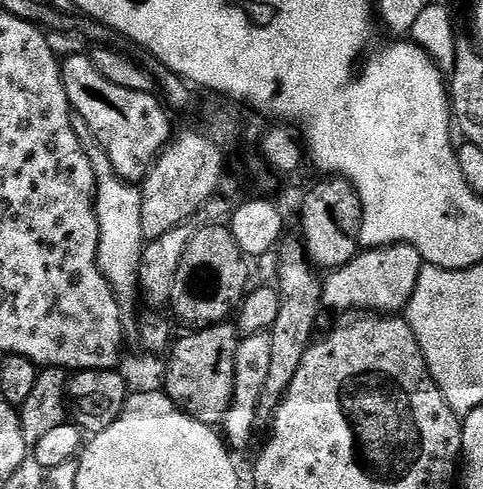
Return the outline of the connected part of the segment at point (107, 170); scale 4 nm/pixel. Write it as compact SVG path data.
M94 143L88 149L92 169L98 180L99 194L94 210L100 223L100 247L98 248L98 266L100 267L112 291L122 308L122 328L125 340L134 342L139 338L140 325L134 319L134 303L139 300L140 290L137 276L131 275L142 261L144 238L142 236L142 190L137 184L127 183L116 175L108 155L101 145Z

